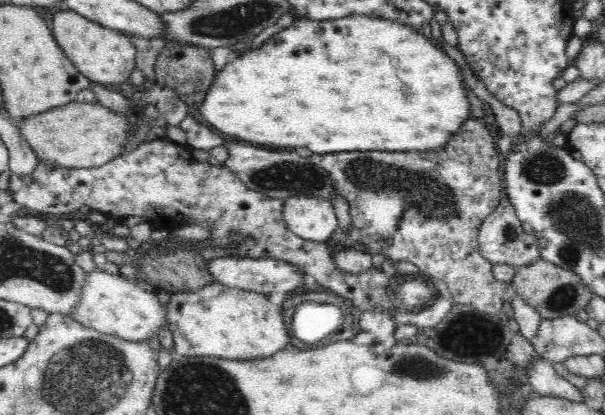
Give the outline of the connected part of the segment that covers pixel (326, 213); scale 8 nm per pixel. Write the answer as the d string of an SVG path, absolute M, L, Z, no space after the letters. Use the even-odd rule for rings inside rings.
M308 195L293 196L284 200L283 221L291 233L308 241L331 243L331 235L338 228L333 204L326 199Z

